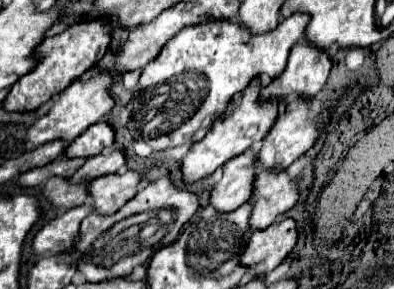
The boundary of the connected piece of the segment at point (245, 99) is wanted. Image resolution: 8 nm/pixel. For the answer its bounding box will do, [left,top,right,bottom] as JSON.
[181,80,279,184]

